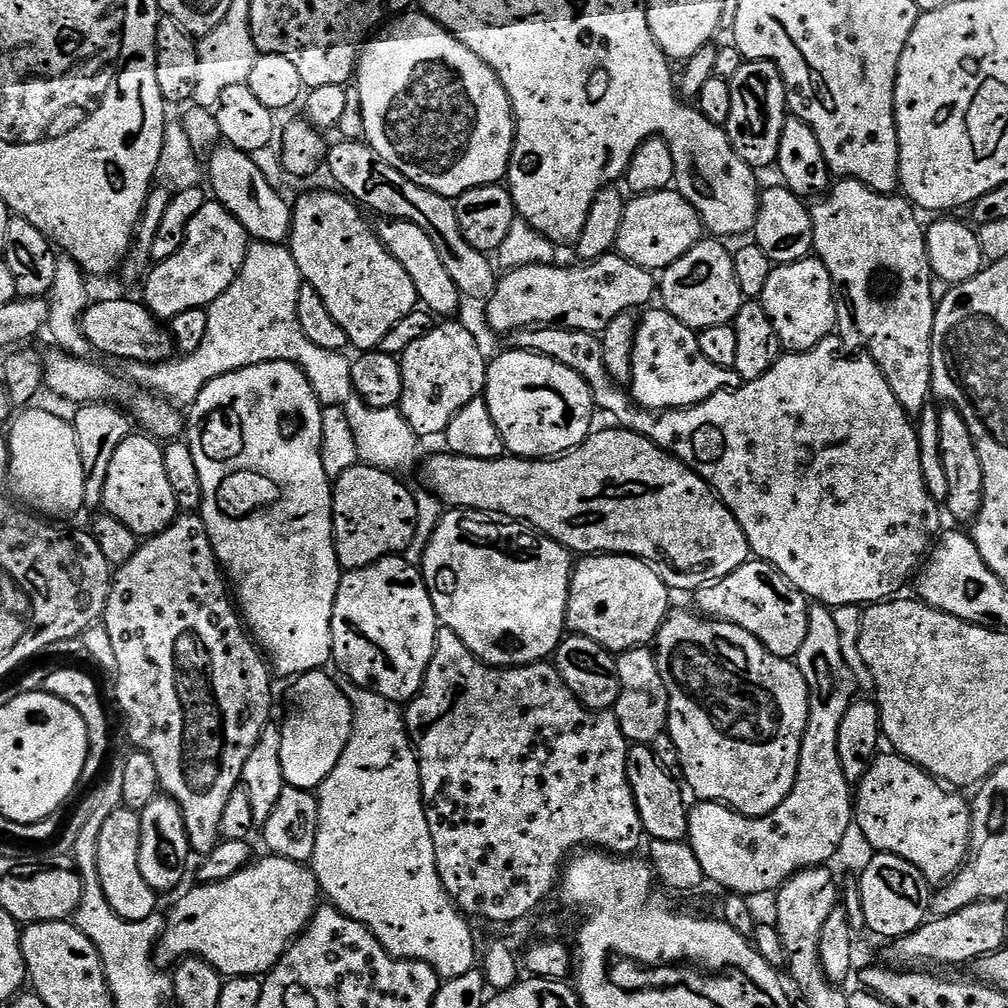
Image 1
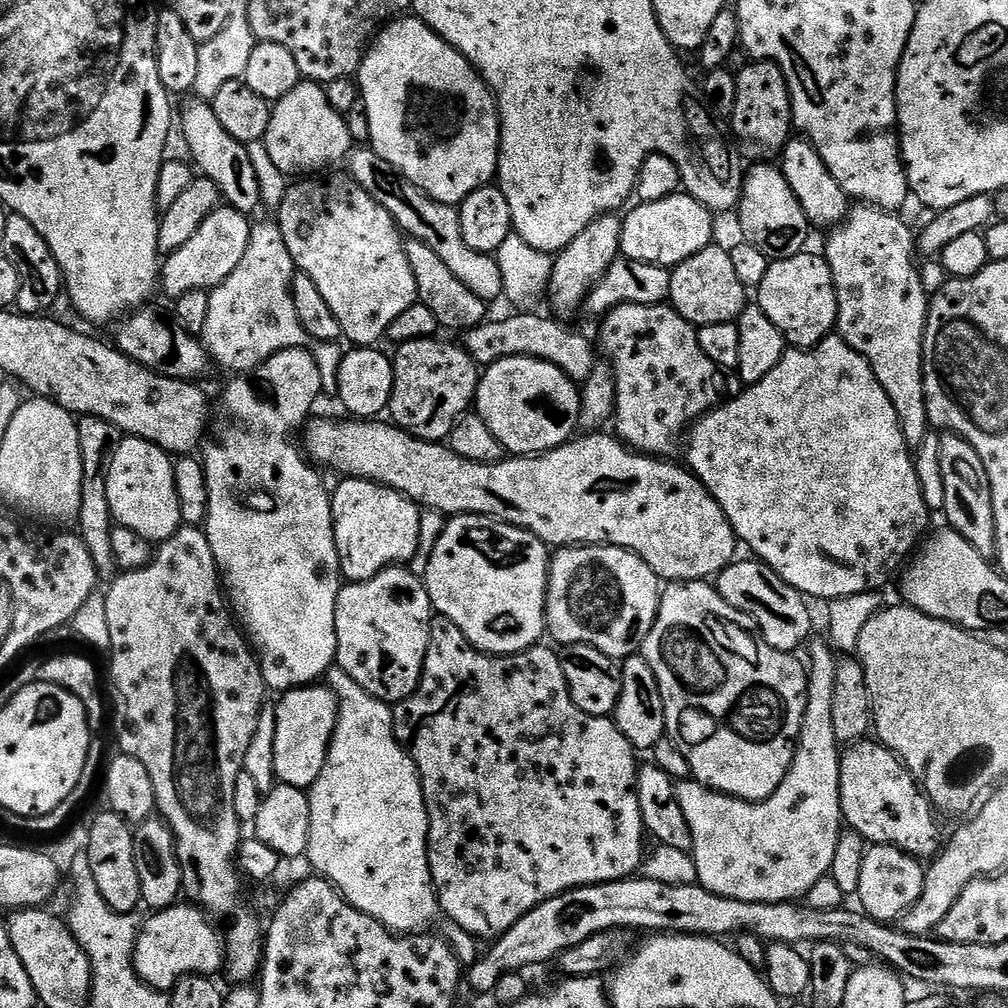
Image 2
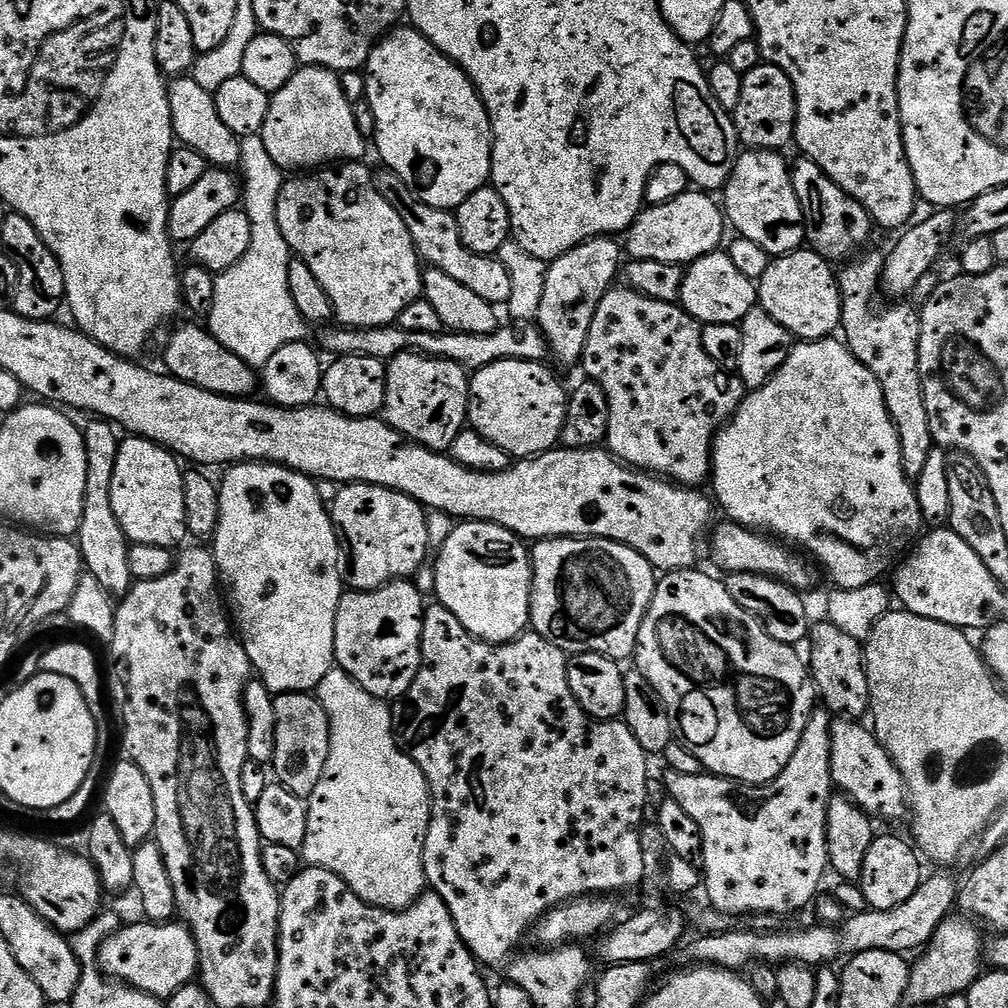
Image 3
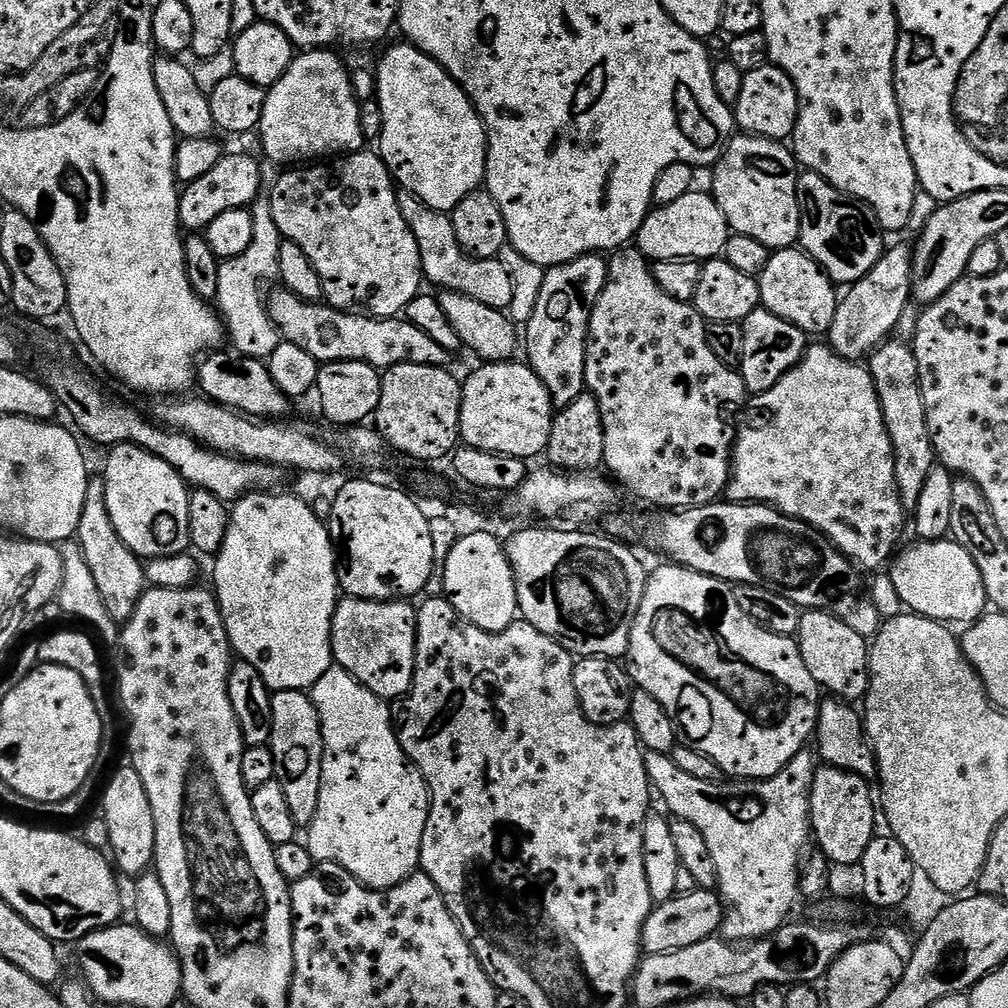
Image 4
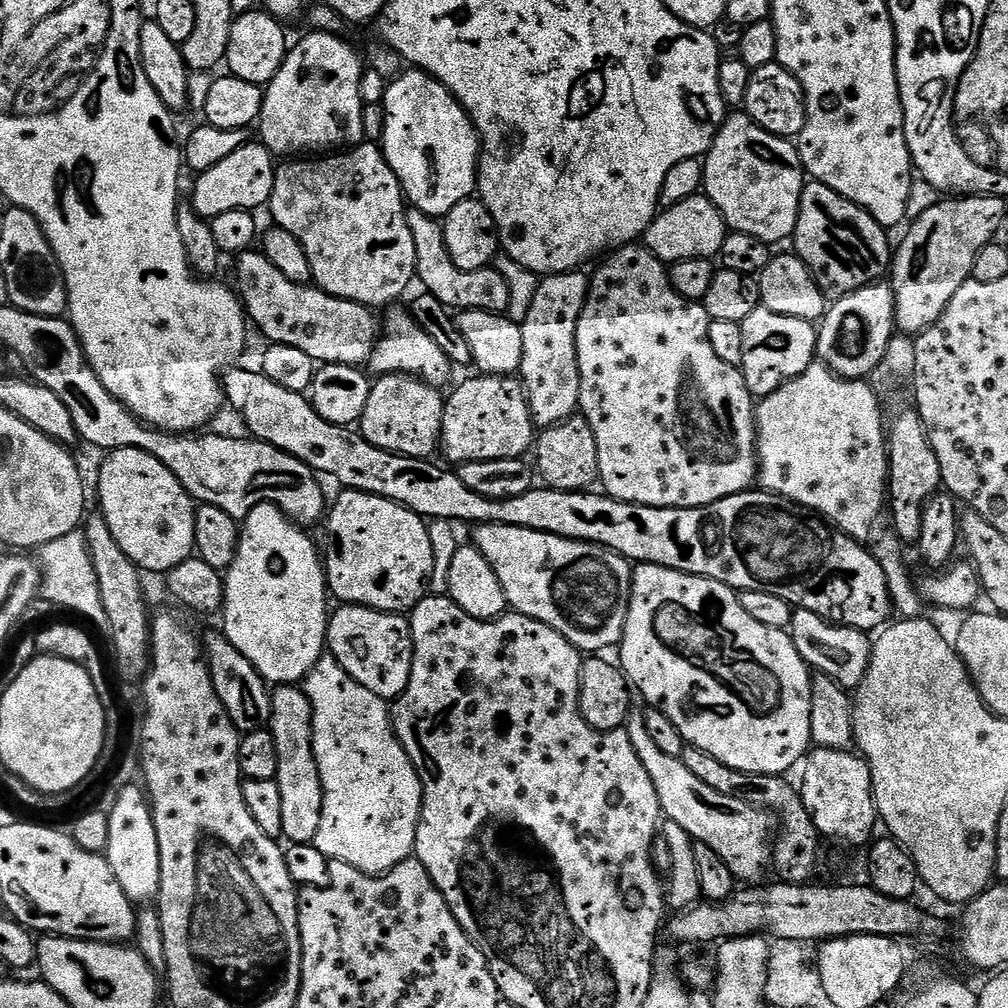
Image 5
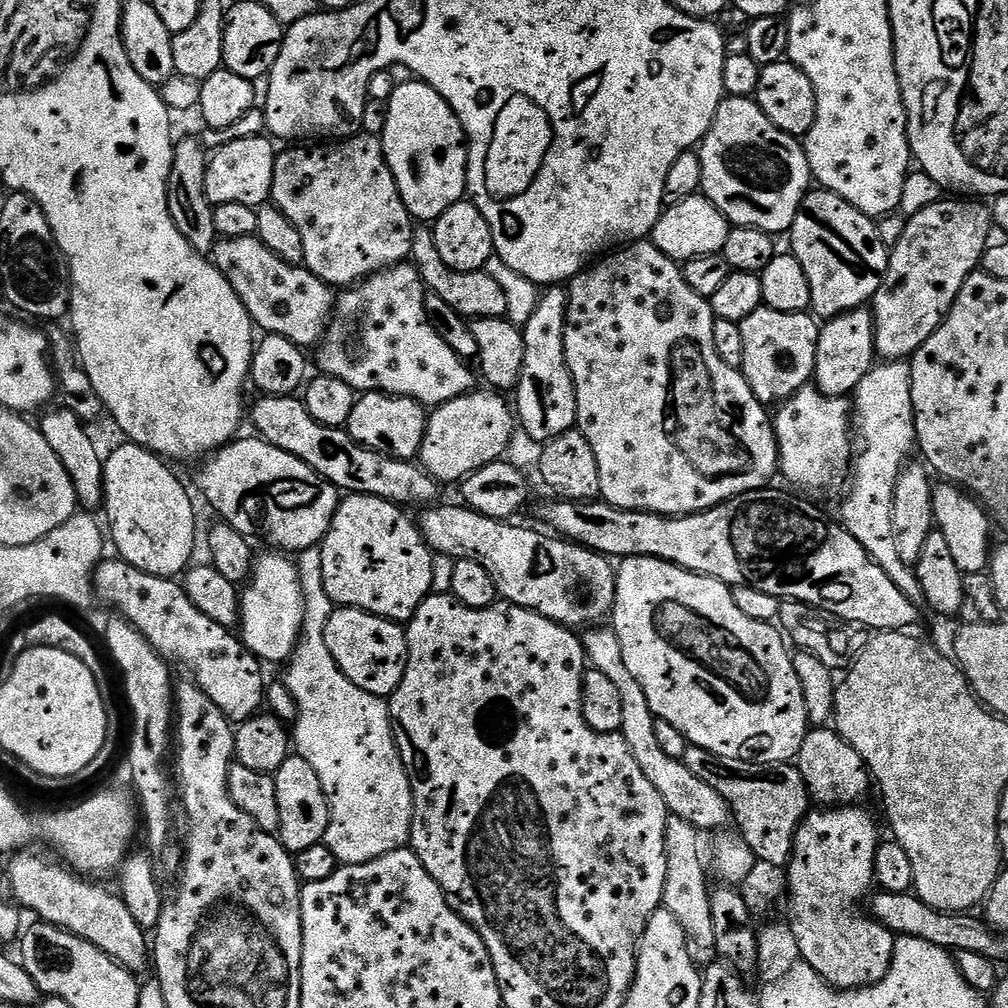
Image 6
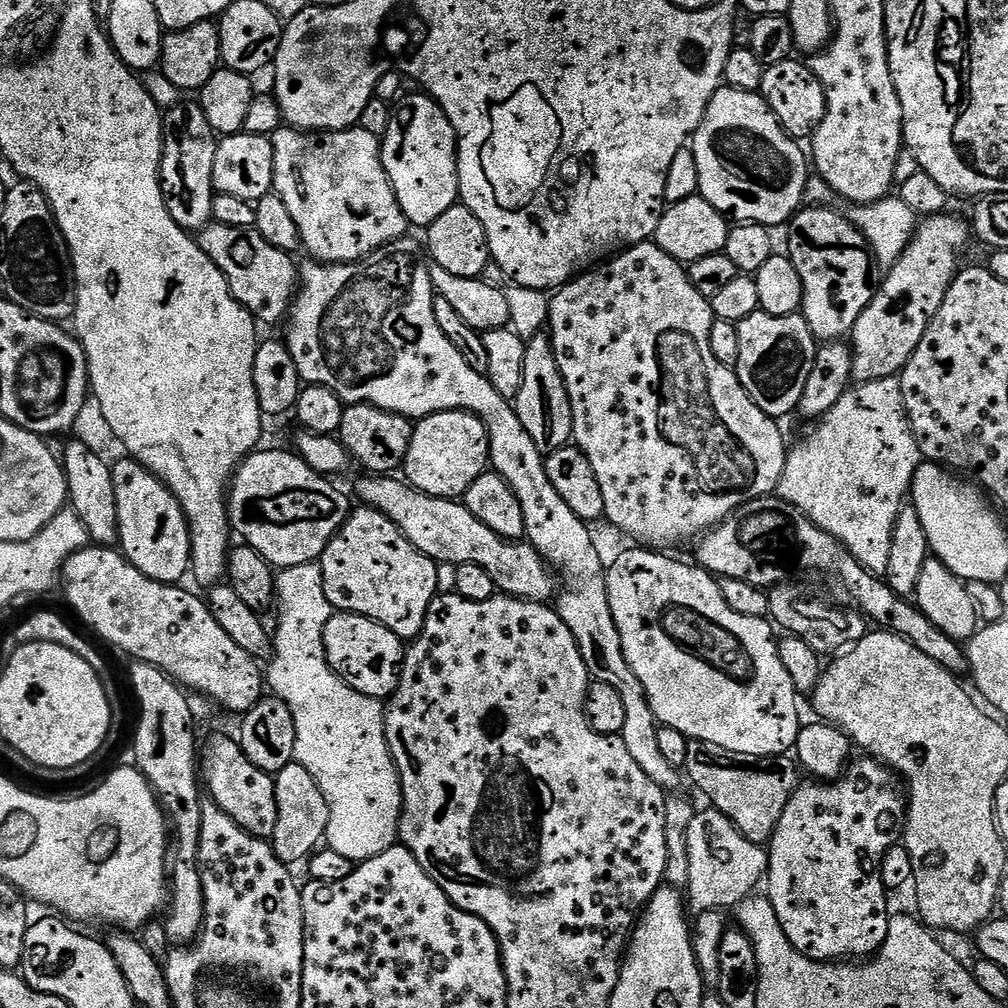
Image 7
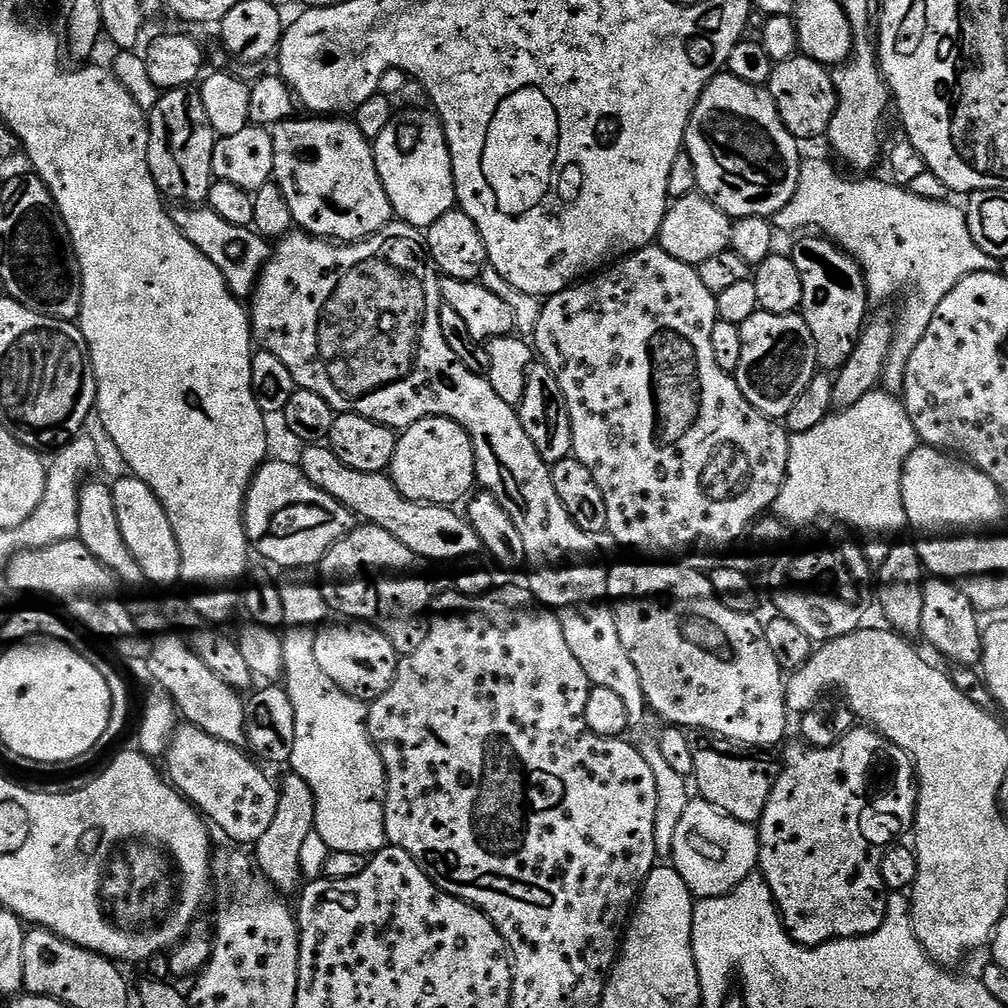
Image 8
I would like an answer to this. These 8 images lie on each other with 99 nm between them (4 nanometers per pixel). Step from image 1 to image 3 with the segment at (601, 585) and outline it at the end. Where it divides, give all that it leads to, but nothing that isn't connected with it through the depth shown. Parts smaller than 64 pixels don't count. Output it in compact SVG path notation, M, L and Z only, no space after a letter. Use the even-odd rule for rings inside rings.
M553 538L531 545L532 605L530 628L554 642L565 654L597 652L617 662L631 661L636 651L638 630L656 593L657 569L638 550L613 540L599 538Z

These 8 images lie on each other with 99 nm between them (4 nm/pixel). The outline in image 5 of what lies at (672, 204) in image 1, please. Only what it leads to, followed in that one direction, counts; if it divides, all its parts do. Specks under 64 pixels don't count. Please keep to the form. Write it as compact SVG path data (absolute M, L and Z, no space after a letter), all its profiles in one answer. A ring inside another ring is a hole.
M697 194L686 202L678 202L678 206L663 209L652 219L652 225L642 240L659 260L675 262L686 258L719 257L725 235L724 215L712 205L707 196Z

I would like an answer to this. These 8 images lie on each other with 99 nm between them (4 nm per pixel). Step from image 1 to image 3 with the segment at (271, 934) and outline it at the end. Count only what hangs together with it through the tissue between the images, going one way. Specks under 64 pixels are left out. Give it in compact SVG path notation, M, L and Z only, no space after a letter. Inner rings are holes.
M125 923L113 936L104 940L98 957L100 969L105 976L118 980L121 984L130 984L146 994L167 1001L182 986L197 979L200 951L183 923L143 923Z

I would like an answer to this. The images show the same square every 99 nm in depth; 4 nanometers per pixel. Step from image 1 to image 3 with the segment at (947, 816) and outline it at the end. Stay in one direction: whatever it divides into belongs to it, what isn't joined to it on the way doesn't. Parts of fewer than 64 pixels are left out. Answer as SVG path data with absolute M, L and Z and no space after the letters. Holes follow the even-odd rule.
M840 718L832 725L832 783L858 808L867 814L881 812L888 820L909 815L908 787L904 785L898 766L878 742L875 731L863 723Z

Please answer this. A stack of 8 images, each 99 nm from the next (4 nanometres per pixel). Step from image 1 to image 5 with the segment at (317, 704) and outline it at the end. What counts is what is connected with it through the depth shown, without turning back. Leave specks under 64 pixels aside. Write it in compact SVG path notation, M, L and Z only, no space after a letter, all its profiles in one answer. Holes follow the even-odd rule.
M280 686L272 692L270 731L278 749L278 790L282 790L283 839L294 844L311 844L322 823L322 778L312 749L312 707L303 687Z

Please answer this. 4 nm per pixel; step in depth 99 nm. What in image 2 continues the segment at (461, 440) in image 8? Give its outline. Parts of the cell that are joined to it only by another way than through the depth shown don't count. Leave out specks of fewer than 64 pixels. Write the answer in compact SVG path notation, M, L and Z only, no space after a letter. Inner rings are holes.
M529 356L506 358L483 369L480 385L476 387L474 412L482 418L482 422L486 422L486 426L490 426L494 438L502 442L505 453L513 457L535 456L561 448L577 435L580 428L580 388L569 376L562 374L558 366L550 362Z

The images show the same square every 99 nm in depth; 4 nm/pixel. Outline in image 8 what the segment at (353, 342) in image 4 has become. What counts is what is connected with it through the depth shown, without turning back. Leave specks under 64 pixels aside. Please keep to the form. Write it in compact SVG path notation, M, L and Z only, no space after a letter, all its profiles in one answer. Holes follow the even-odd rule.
M176 206L170 212L174 226L192 243L222 274L232 295L237 298L251 297L260 279L260 271L270 255L270 244L265 237L252 228L230 226L230 222L218 218L214 210L207 206Z

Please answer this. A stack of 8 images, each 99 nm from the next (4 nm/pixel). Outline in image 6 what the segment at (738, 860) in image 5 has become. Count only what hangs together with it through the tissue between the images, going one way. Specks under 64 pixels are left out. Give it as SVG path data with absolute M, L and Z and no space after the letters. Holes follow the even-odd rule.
M600 630L585 631L582 636L587 659L590 661L591 667L606 674L606 678L610 678L610 682L614 682L614 686L618 686L618 694L622 694L624 703L620 732L624 741L630 746L638 766L642 766L642 774L646 774L646 778L650 778L651 784L654 785L654 790L658 790L658 794L662 794L662 802L666 802L669 813L690 822L698 830L720 828L724 823L729 823L728 804L718 794L718 790L714 790L714 786L706 786L706 782L702 782L702 778L695 776L684 765L683 760L670 758L670 754L665 754L662 746L658 746L657 719L646 702L646 694L642 694L642 686L638 686L638 682L634 682L634 674L630 674L630 670L626 670L626 666L622 662L622 646L618 642L616 633L611 630L596 631Z

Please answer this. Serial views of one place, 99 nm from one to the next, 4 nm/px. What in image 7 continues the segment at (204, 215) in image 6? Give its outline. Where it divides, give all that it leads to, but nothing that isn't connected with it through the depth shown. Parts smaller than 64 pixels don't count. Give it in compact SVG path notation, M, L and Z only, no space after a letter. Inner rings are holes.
M181 102L163 113L164 141L160 159L160 185L170 210L170 218L189 234L199 233L213 223L212 197L214 189L214 154L218 143L218 134L206 122L206 114L199 103Z

